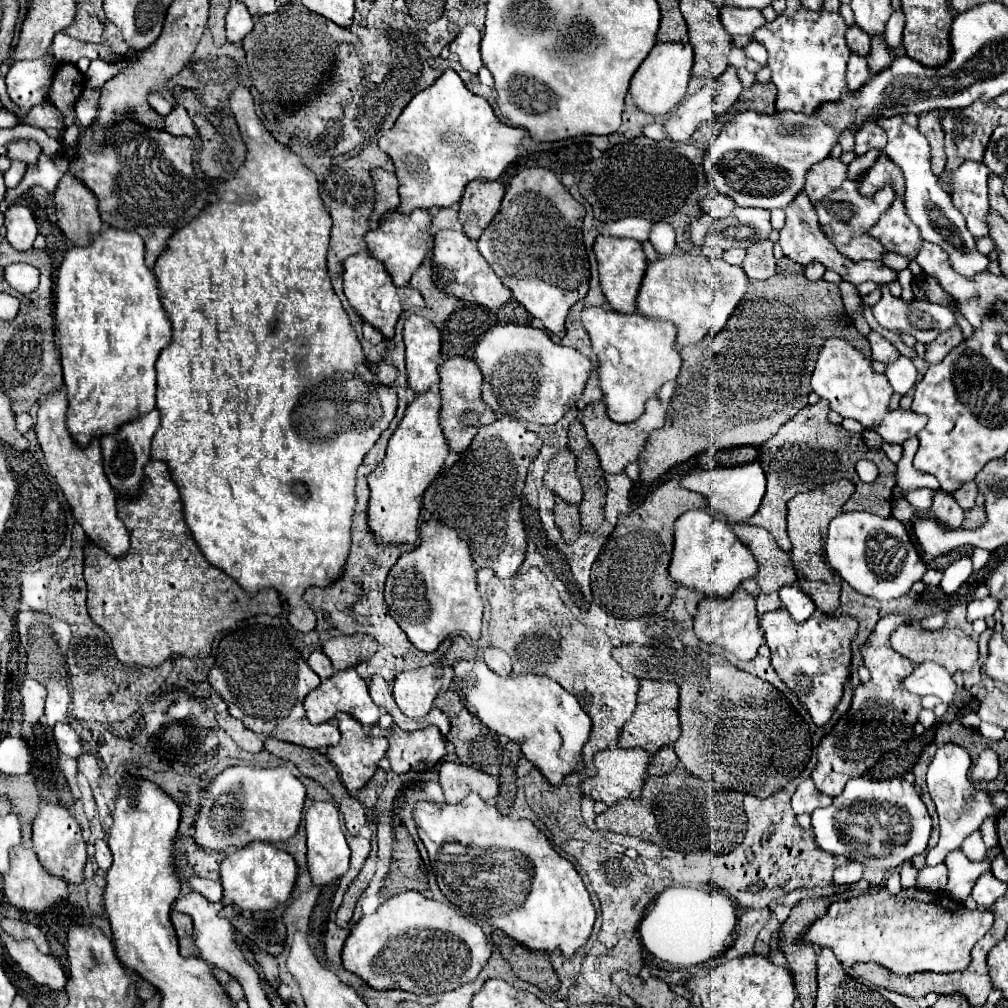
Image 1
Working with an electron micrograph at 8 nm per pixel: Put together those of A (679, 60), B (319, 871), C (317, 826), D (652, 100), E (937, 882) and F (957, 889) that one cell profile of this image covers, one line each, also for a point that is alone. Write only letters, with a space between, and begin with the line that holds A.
A D
B C
E
F

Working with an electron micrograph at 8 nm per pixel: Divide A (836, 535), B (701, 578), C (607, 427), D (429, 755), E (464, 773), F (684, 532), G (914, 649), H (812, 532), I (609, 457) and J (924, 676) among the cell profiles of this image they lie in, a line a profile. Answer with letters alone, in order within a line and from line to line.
A
B F
C I
D
E
G
H
J

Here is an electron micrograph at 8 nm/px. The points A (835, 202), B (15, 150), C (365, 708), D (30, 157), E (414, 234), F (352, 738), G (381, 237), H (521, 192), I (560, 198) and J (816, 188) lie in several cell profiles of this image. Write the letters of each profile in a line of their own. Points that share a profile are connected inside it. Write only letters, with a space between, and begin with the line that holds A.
A
B D
C
E G
F
H I
J

